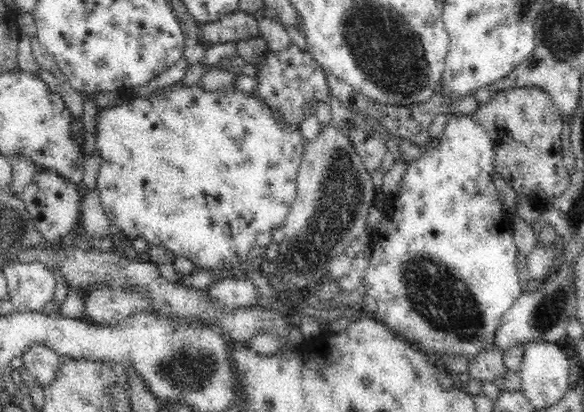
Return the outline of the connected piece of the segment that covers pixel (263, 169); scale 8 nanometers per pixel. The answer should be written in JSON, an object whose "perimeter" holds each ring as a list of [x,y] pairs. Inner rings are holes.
{"perimeter":[[[183,80],[178,81],[178,83],[170,83],[170,85],[160,88],[147,98],[133,97],[129,95],[129,98],[126,99],[120,106],[103,109],[100,113],[97,113],[96,116],[95,137],[97,149],[99,155],[101,156],[101,164],[99,166],[96,183],[100,192],[100,201],[103,210],[106,212],[106,215],[111,221],[113,227],[123,231],[129,239],[142,237],[142,239],[146,240],[148,244],[162,245],[167,250],[167,253],[172,257],[184,257],[193,261],[196,268],[206,267],[210,269],[222,269],[222,267],[230,267],[232,264],[243,263],[247,260],[247,256],[250,253],[250,249],[252,249],[252,245],[255,244],[254,239],[256,239],[256,235],[270,234],[272,233],[272,229],[275,227],[283,227],[288,212],[291,210],[291,205],[297,198],[297,175],[299,174],[299,167],[303,158],[305,145],[307,144],[306,138],[303,136],[303,132],[300,131],[300,126],[296,123],[287,123],[287,120],[284,118],[284,114],[275,111],[275,108],[271,107],[271,104],[267,103],[267,100],[263,99],[262,95],[255,95],[255,92],[244,93],[244,91],[240,91],[240,89],[235,89],[233,85],[228,87],[202,89],[202,87],[200,87],[197,83],[184,85]]]}

